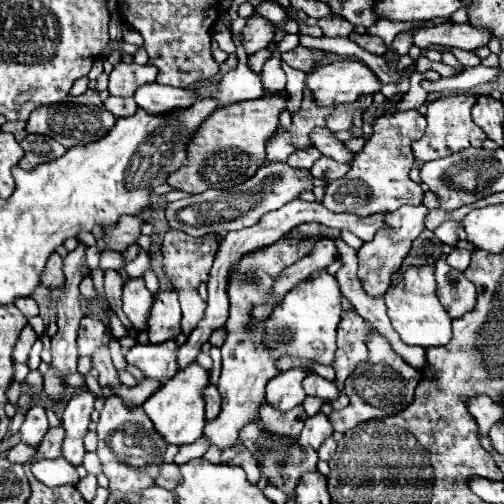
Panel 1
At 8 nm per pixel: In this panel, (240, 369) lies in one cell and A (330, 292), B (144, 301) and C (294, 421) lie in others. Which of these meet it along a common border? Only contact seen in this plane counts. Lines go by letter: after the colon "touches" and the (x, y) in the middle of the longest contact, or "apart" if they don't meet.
A: touches (268, 343)
B: apart
C: touches (260, 410)

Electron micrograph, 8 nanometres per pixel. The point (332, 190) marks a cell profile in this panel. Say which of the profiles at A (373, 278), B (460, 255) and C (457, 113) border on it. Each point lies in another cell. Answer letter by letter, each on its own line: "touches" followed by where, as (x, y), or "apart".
A: touches (403, 205)
B: apart
C: touches (418, 140)

